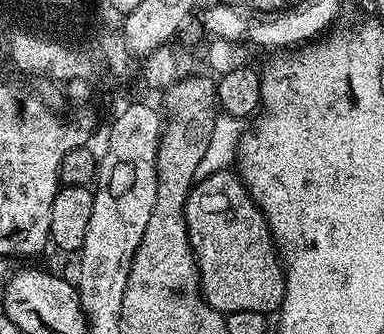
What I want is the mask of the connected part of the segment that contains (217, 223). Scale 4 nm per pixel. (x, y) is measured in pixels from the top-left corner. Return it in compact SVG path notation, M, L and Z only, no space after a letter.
M220 169L200 178L187 195L187 235L197 256L199 292L220 313L278 312L285 294L285 266L269 230L269 221L251 199L249 188L236 172Z

